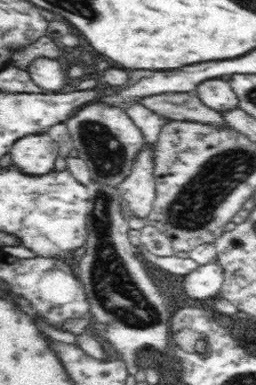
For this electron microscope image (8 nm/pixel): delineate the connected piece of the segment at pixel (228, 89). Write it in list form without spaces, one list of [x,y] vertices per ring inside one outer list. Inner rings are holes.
[[[208,79],[208,81],[200,83],[193,93],[206,107],[218,112],[239,107],[238,96],[226,80]]]

